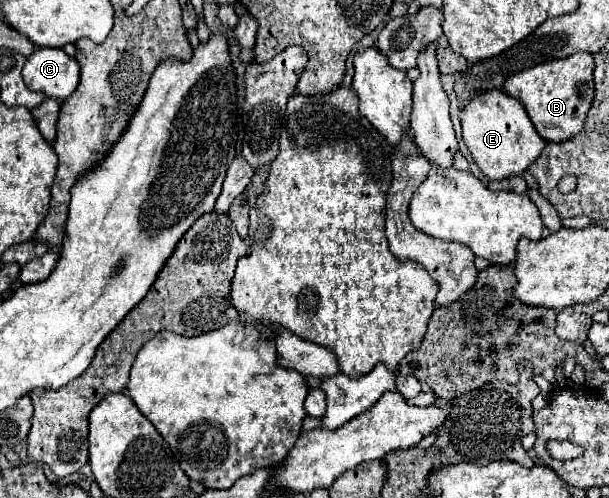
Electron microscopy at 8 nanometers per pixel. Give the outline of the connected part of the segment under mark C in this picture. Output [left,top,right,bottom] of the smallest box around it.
[22,49,80,99]

